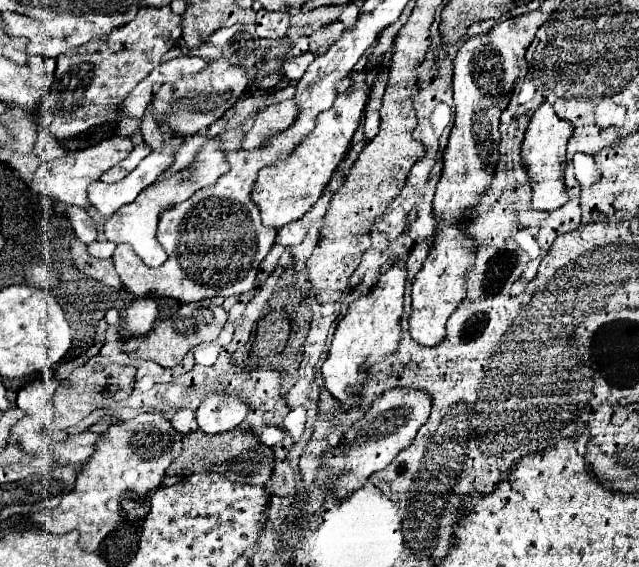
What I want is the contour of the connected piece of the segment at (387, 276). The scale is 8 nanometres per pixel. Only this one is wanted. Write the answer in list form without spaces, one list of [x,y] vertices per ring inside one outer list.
[[[394,265],[390,271],[386,271],[380,277],[378,285],[370,293],[360,295],[350,305],[346,317],[338,323],[338,329],[330,343],[330,355],[322,365],[322,375],[324,375],[324,387],[330,391],[332,397],[340,401],[344,413],[348,413],[352,407],[360,403],[362,387],[368,381],[370,369],[376,363],[384,361],[388,355],[396,353],[402,341],[400,317],[404,311],[402,305],[404,283],[406,283],[406,269]]]

